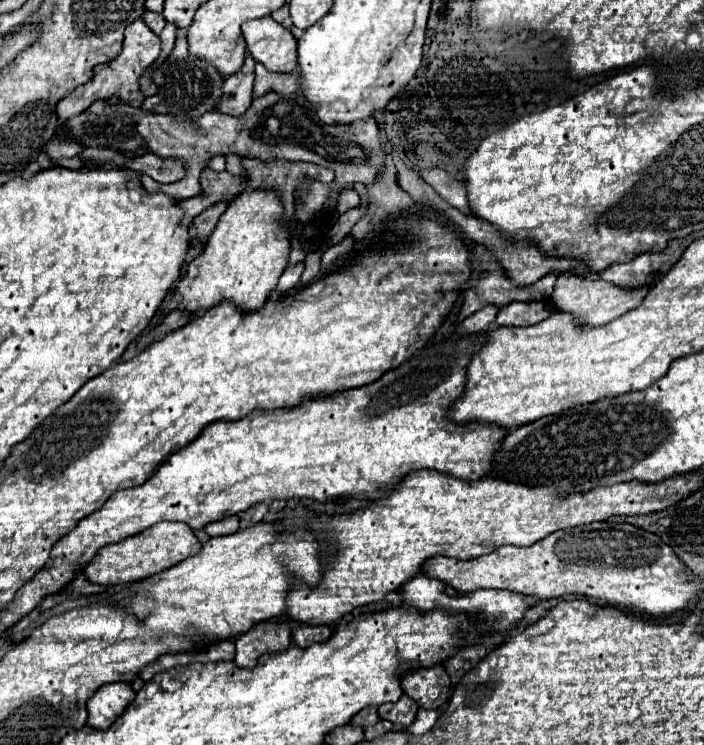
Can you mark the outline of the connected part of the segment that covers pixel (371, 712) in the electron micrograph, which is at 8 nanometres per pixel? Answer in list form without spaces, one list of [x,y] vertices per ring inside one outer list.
[[[367,706],[367,708],[363,708],[361,712],[357,712],[353,718],[351,718],[351,722],[355,724],[355,726],[371,726],[371,724],[377,724],[379,722],[379,714],[377,714],[377,708],[375,706]]]

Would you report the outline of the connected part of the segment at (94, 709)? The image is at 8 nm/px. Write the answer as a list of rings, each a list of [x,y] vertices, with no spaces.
[[[113,682],[101,686],[87,702],[87,724],[93,728],[109,728],[133,702],[135,690],[127,682]]]

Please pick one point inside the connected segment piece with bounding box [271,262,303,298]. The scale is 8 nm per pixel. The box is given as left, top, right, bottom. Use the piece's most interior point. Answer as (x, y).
(290, 279)

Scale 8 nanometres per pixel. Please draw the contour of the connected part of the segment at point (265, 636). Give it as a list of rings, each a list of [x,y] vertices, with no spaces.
[[[263,622],[255,624],[249,632],[235,640],[237,654],[235,664],[241,668],[253,668],[257,658],[265,652],[281,652],[291,644],[291,628],[287,622]]]

